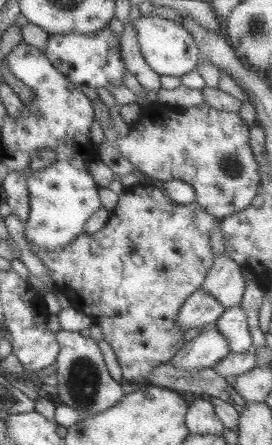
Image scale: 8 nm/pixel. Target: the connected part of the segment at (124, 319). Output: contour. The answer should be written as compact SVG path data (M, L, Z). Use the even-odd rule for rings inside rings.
M147 183L138 184L124 189L124 193L120 195L119 204L117 204L117 207L111 213L109 222L107 222L106 226L103 226L103 230L100 232L95 232L95 234L91 235L85 233L79 234L77 238L73 239L73 242L69 242L67 246L63 246L62 249L55 249L54 251L48 251L43 247L29 243L29 250L32 250L37 255L37 258L43 262L43 266L47 268L49 278L51 278L51 282L53 282L55 287L55 293L63 293L71 302L72 307L80 308L80 312L92 318L93 324L102 328L104 340L113 348L118 363L122 368L124 382L135 385L141 382L147 384L146 376L149 374L149 371L154 366L169 361L183 346L182 338L184 331L178 327L176 318L187 298L199 290L207 276L208 270L214 263L214 254L209 238L211 237L211 231L215 228L215 223L219 222L219 220L211 215L203 210L196 201L191 204L176 204L171 201L171 198L168 198L167 194L159 186L154 187Z

